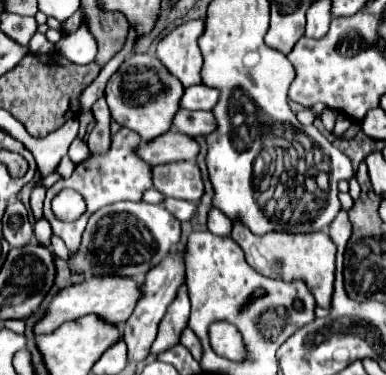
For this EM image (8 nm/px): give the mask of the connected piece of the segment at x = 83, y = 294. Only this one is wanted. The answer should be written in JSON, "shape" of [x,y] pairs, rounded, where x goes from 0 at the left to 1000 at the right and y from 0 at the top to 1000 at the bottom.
{"shape":[[[231,736],[225,747],[205,752],[205,757],[189,757],[189,763],[174,763],[163,768],[132,805],[117,848],[106,859],[96,859],[91,869],[91,891],[127,891],[137,880],[148,880],[163,859],[179,859],[179,853],[199,853],[210,843],[225,843],[225,837],[251,837],[293,864],[319,864],[350,811],[360,805],[360,795],[370,789],[365,779],[365,757],[345,741],[308,741],[308,736],[282,736],[282,741],[256,741],[256,736]]]}

